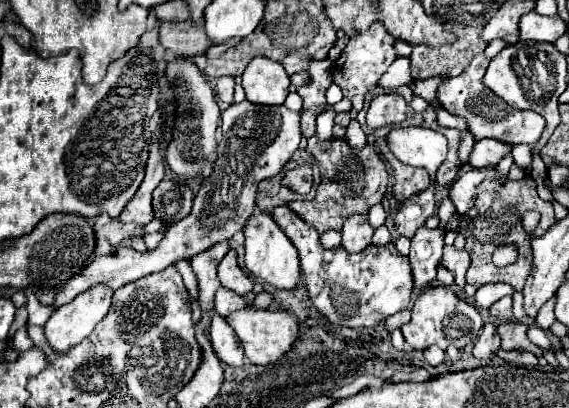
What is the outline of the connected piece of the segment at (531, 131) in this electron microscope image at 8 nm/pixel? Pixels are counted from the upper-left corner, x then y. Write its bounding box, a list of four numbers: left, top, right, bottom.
[436,54,546,146]

